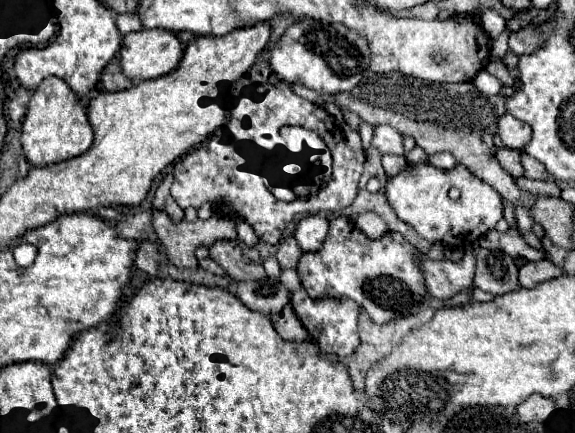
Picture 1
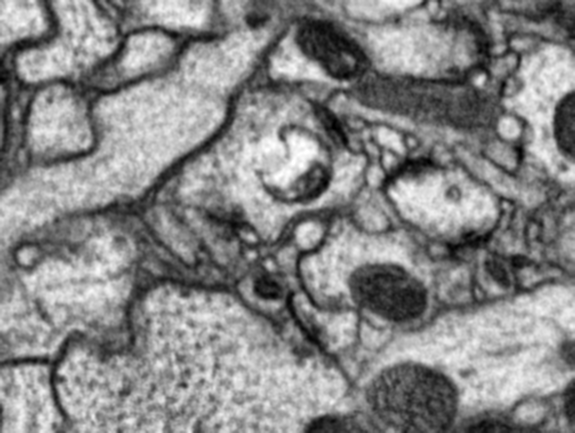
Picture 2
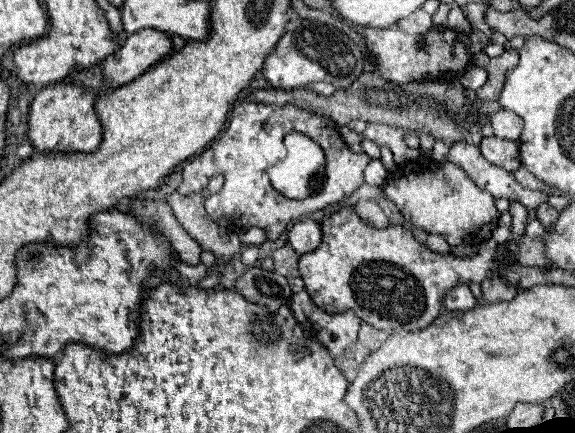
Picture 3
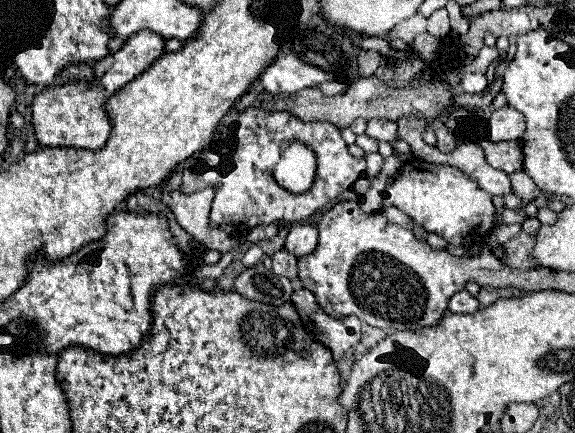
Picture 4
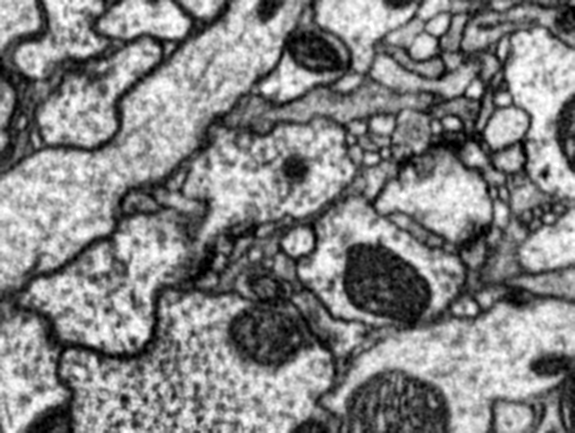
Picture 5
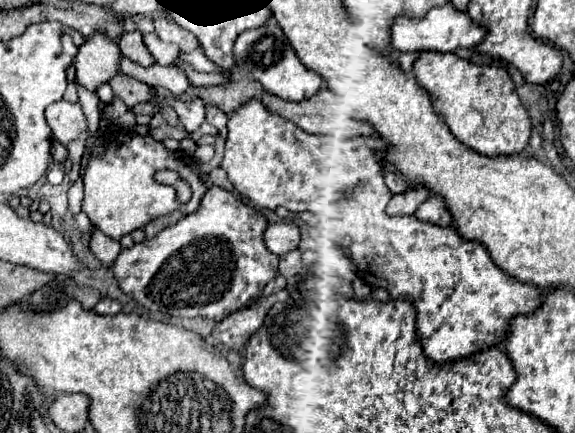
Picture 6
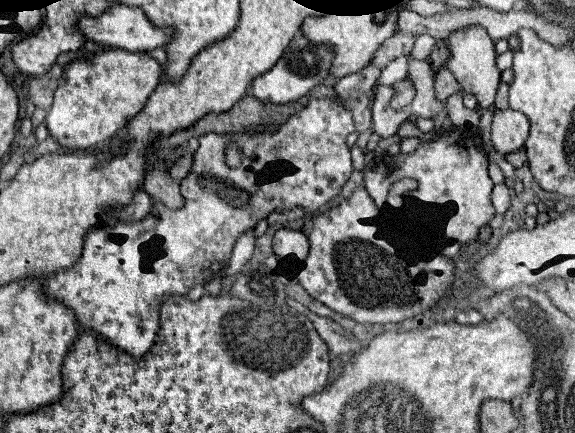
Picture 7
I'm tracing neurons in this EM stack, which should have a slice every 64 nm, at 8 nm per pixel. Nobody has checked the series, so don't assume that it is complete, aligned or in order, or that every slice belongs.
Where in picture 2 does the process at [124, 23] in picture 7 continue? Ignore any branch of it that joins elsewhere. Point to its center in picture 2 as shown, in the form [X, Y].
[163, 3]

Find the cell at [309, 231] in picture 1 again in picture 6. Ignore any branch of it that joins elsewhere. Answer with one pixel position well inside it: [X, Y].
[279, 238]

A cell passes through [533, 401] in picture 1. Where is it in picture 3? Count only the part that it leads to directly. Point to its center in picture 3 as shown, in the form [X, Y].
[525, 416]

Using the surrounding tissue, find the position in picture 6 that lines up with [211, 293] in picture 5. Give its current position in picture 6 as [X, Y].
[362, 299]

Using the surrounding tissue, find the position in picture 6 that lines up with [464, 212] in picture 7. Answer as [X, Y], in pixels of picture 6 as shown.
[111, 206]

